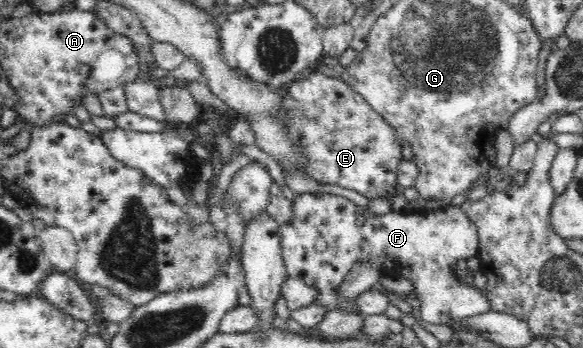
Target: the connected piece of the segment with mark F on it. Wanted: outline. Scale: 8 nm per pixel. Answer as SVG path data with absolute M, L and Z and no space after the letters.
M302 193L292 201L291 218L277 225L279 249L288 276L300 278L306 285L315 287L318 292L336 291L340 284L353 271L355 266L369 266L379 272L388 265L398 267L398 275L408 279L420 301L422 319L433 324L449 324L454 318L465 318L490 310L487 299L469 280L460 281L455 270L459 259L476 258L479 252L479 239L475 225L466 214L455 206L438 208L432 212L395 212L393 209L383 214L374 214L370 207L356 205L354 201L334 195L334 193Z

